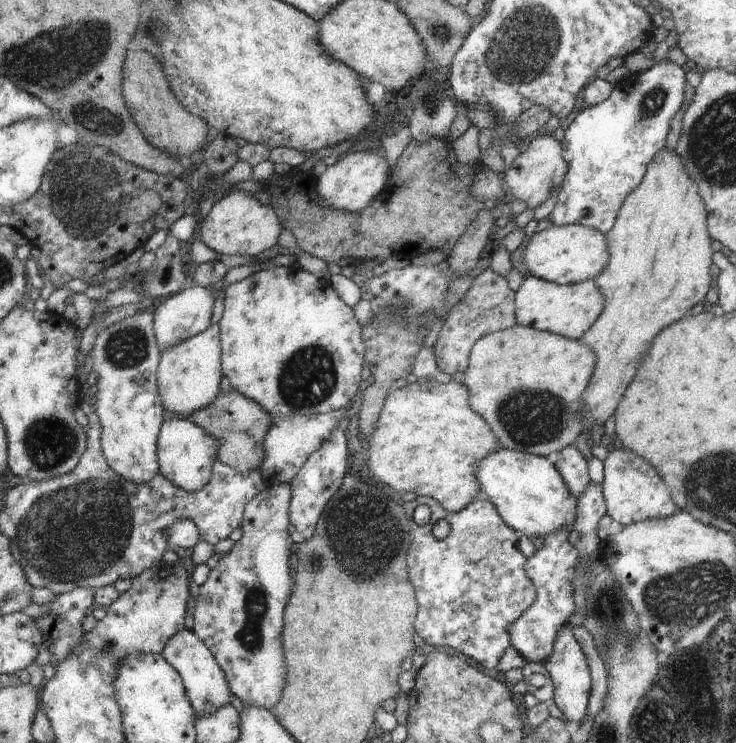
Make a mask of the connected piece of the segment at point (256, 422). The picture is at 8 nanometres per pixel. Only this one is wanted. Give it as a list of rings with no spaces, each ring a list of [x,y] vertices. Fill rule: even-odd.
[[[232,388],[228,393],[222,393],[207,407],[201,408],[190,415],[190,419],[201,426],[208,434],[211,434],[219,442],[217,446],[217,460],[231,466],[236,472],[246,475],[252,471],[260,472],[261,464],[265,459],[264,439],[272,424],[272,415],[267,413],[257,402],[242,396]]]

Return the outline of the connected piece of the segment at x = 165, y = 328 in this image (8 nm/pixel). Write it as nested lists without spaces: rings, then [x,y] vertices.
[[[190,284],[183,291],[170,295],[168,300],[160,304],[153,313],[155,337],[160,352],[204,332],[211,325],[213,306],[214,299],[207,287]]]

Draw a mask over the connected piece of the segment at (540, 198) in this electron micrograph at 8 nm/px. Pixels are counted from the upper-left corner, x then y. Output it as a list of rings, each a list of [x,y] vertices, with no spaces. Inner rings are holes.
[[[542,132],[529,142],[528,148],[516,157],[510,169],[501,176],[506,180],[508,191],[522,200],[527,208],[534,210],[552,196],[552,191],[561,185],[567,170],[568,164],[562,158],[561,143],[554,140],[551,134]]]

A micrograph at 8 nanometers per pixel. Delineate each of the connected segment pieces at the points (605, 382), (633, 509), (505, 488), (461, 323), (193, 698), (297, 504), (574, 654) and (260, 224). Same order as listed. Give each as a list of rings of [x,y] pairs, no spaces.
[[[666,146],[660,150],[659,153],[656,153],[655,157],[648,163],[642,182],[624,199],[614,226],[612,226],[612,228],[604,235],[606,244],[608,245],[610,260],[608,261],[606,268],[593,279],[605,298],[604,308],[602,314],[596,319],[596,322],[580,339],[585,345],[589,346],[589,349],[592,349],[596,353],[597,358],[593,375],[581,396],[582,433],[589,431],[595,424],[604,424],[606,420],[614,414],[616,407],[620,402],[620,398],[622,398],[622,394],[624,394],[624,390],[628,388],[628,384],[630,384],[632,378],[636,376],[636,366],[638,366],[642,354],[650,350],[650,346],[652,346],[652,338],[654,338],[662,328],[666,328],[666,326],[670,326],[672,323],[688,316],[688,312],[690,312],[690,309],[694,308],[696,304],[700,304],[700,302],[706,303],[706,294],[708,294],[710,286],[714,284],[712,276],[710,275],[710,266],[712,266],[713,263],[712,255],[714,252],[712,250],[713,240],[708,232],[707,214],[705,213],[704,201],[702,200],[701,194],[697,192],[697,184],[689,177],[688,172],[686,172],[678,153],[669,150]]]
[[[624,447],[609,452],[603,460],[602,489],[607,515],[622,526],[640,521],[668,518],[679,512],[670,496],[670,488],[656,469],[644,458],[636,456],[632,450]]]
[[[500,448],[479,462],[475,477],[481,496],[492,502],[504,524],[512,530],[545,539],[565,527],[573,528],[577,500],[569,493],[559,470],[546,457]]]
[[[485,267],[485,271],[473,278],[469,291],[451,308],[444,326],[439,332],[437,340],[432,340],[432,348],[438,368],[453,376],[456,372],[466,372],[469,365],[469,354],[477,340],[493,331],[504,330],[517,324],[515,317],[515,292],[512,291],[504,277],[496,274],[492,269]]]
[[[186,628],[178,631],[166,643],[161,655],[172,668],[176,669],[176,672],[180,673],[188,700],[198,717],[212,714],[221,706],[231,704],[231,690],[226,682],[225,674],[208,647],[196,636],[194,631]]]
[[[338,427],[334,429],[330,438],[306,459],[300,472],[291,480],[291,503],[287,531],[292,542],[300,544],[313,538],[324,507],[342,486],[344,475],[350,468],[351,458],[348,456],[350,440],[347,432]]]
[[[568,622],[558,629],[555,645],[549,657],[543,660],[553,682],[554,704],[565,714],[566,722],[579,723],[586,716],[591,691],[591,672],[582,647],[574,636],[572,625]]]
[[[230,191],[227,196],[213,204],[197,235],[208,248],[218,254],[254,257],[276,246],[282,228],[280,219],[271,205],[263,205],[250,192]]]

